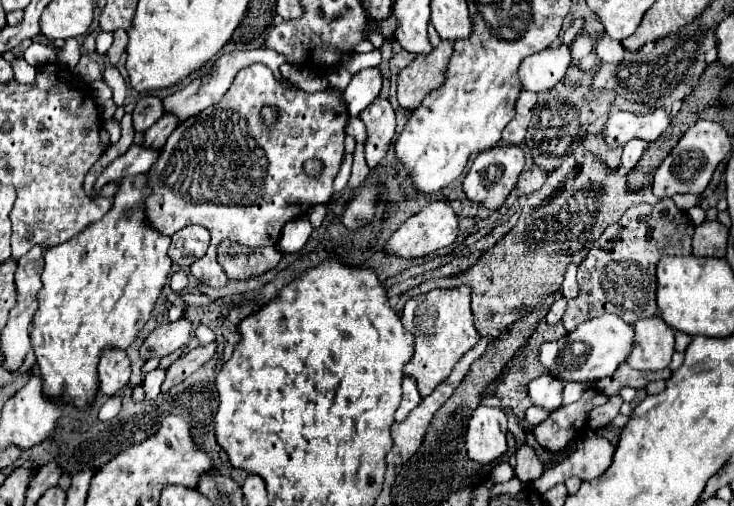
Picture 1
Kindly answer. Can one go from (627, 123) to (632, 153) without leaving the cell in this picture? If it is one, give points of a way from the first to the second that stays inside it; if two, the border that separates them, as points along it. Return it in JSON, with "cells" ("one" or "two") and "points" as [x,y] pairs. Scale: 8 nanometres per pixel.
{"cells":"two","points":[[622,148],[625,148],[632,140],[646,141],[648,144]]}

